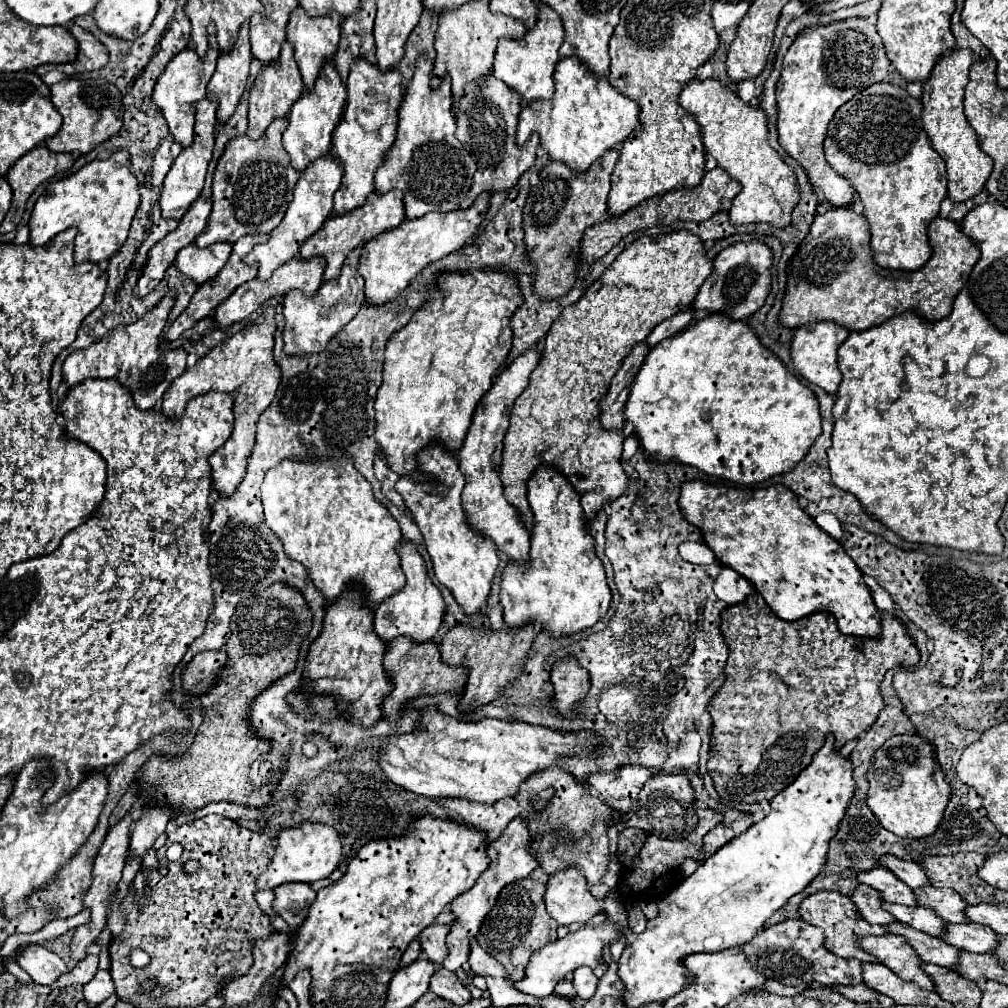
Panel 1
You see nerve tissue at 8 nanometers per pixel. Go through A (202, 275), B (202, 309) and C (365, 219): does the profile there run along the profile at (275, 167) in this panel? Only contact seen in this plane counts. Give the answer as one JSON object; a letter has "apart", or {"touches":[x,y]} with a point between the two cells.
{"A":{"touches":[213,244]},"B":{"touches":[251,234]},"C":"apart"}

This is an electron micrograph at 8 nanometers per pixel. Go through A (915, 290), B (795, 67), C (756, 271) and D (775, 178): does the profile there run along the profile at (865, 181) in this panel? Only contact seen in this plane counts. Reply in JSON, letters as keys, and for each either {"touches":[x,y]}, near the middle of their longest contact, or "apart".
{"A":{"touches":[893,268]},"B":{"touches":[826,137]},"C":"apart","D":"apart"}

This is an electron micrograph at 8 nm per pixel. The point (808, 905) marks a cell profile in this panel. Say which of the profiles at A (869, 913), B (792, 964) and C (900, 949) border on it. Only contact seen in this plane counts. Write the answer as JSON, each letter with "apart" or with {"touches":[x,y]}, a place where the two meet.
{"A":{"touches":[861,916]},"B":{"touches":[825,946]},"C":{"touches":[864,949]}}

